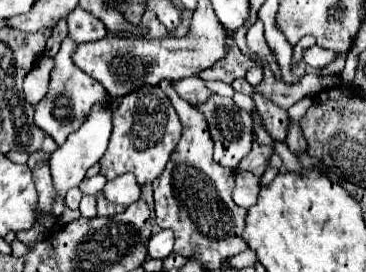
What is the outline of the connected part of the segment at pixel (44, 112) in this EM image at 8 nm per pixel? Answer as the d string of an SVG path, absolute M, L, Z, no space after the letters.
M69 36L63 38L61 48L59 48L59 52L55 56L55 68L51 72L49 92L35 106L35 124L41 130L45 130L59 146L67 140L67 136L73 130L77 130L85 122L85 118L91 114L91 108L95 104L105 104L105 98L109 98L105 88L97 80L85 76L81 70L77 70L77 66L73 66L71 56L73 56L75 48L77 48L77 44Z

